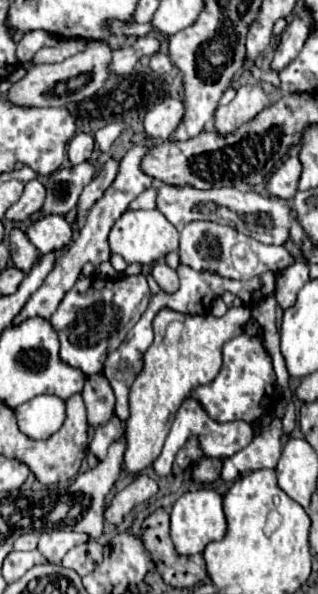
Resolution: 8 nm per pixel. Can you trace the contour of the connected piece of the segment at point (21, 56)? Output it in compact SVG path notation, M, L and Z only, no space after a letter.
M29 31L23 35L23 39L17 43L17 61L27 63L41 47L55 47L57 37L47 31Z

